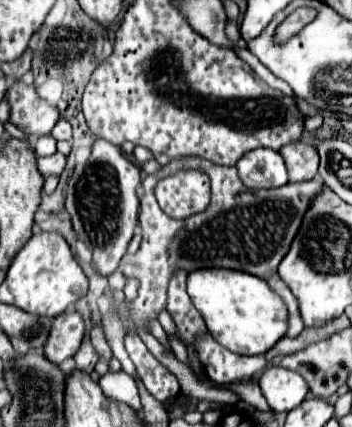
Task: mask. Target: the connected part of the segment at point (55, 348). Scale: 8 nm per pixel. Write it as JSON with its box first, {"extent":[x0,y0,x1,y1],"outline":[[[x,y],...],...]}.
{"extent":[44,311,84,365],"outline":[[[66,311],[52,319],[52,329],[44,345],[44,357],[60,365],[64,359],[72,357],[82,343],[84,321],[76,311]]]}

